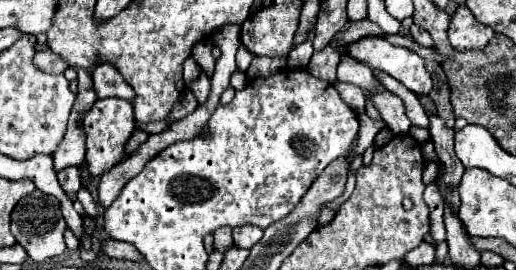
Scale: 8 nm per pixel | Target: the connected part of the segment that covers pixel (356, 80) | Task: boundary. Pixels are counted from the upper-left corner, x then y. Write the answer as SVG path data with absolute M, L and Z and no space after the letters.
M342 57L340 65L338 65L338 81L360 85L366 91L370 91L370 89L384 91L384 87L374 77L374 73L370 71L370 67L362 65L362 63L354 63L352 59L346 59L346 57Z

